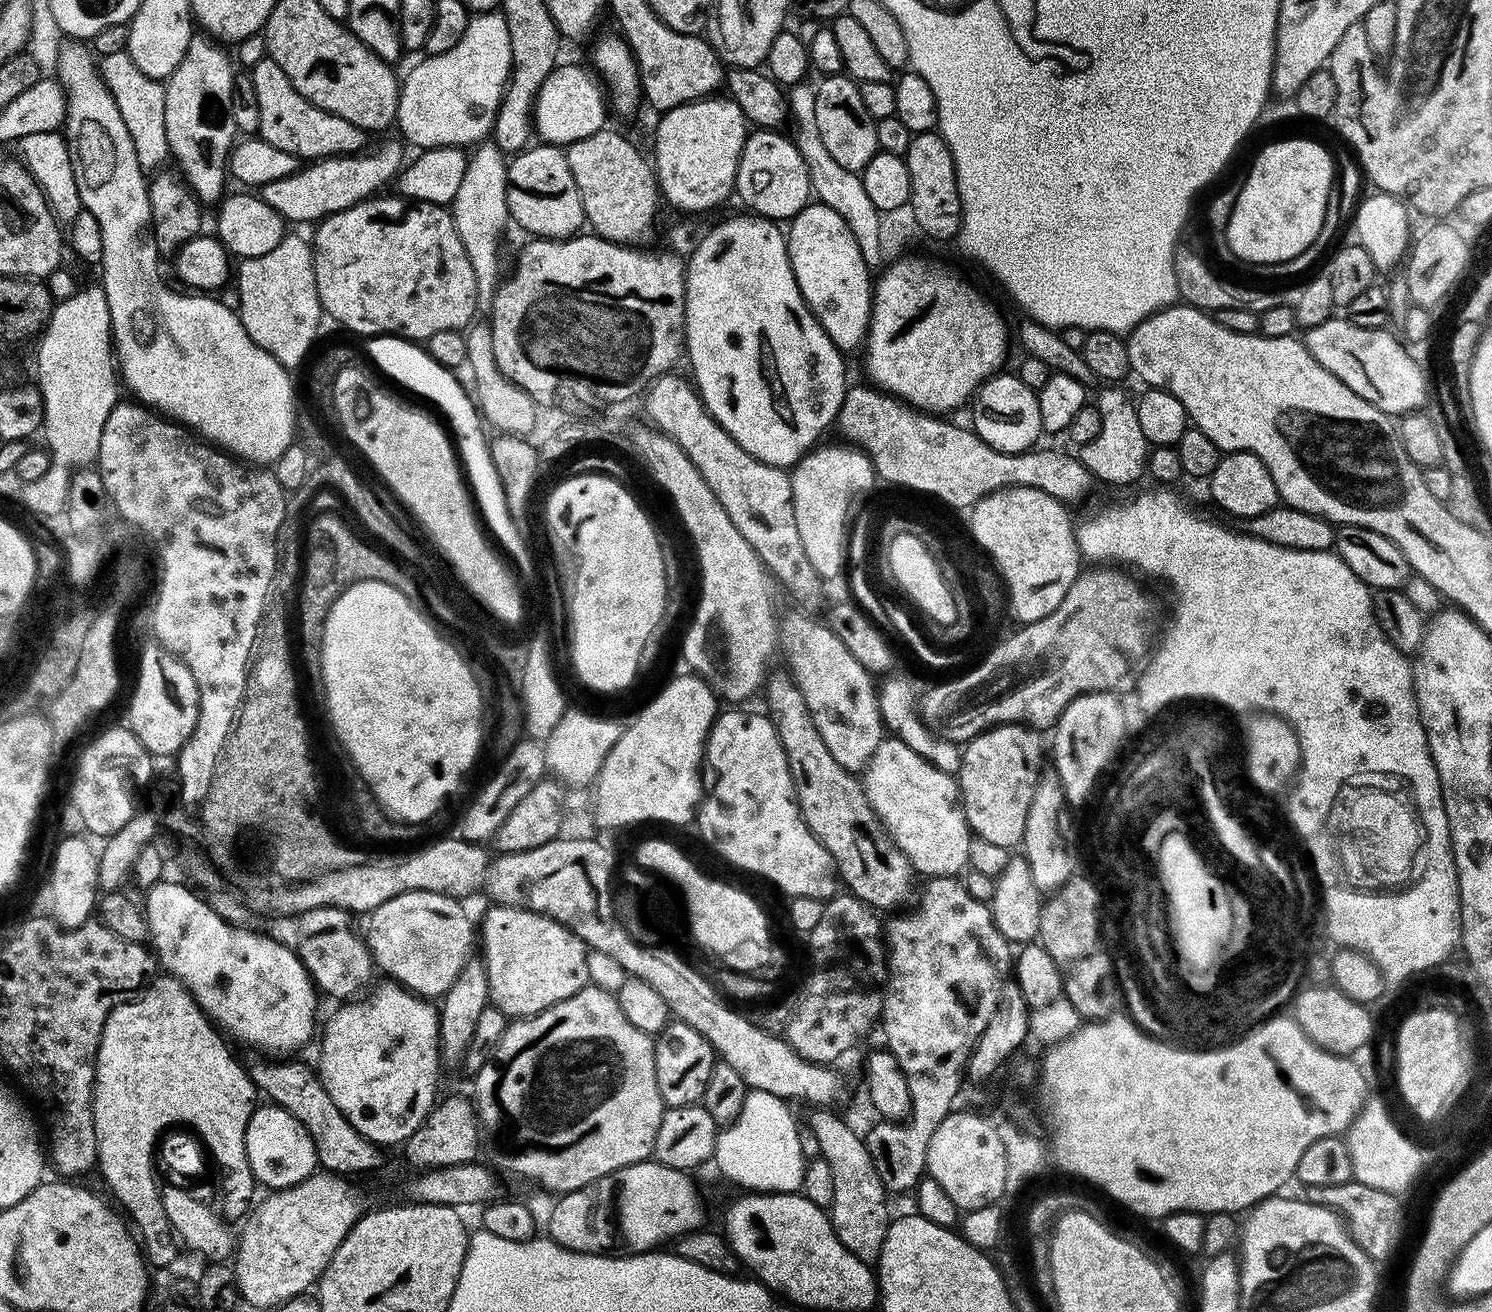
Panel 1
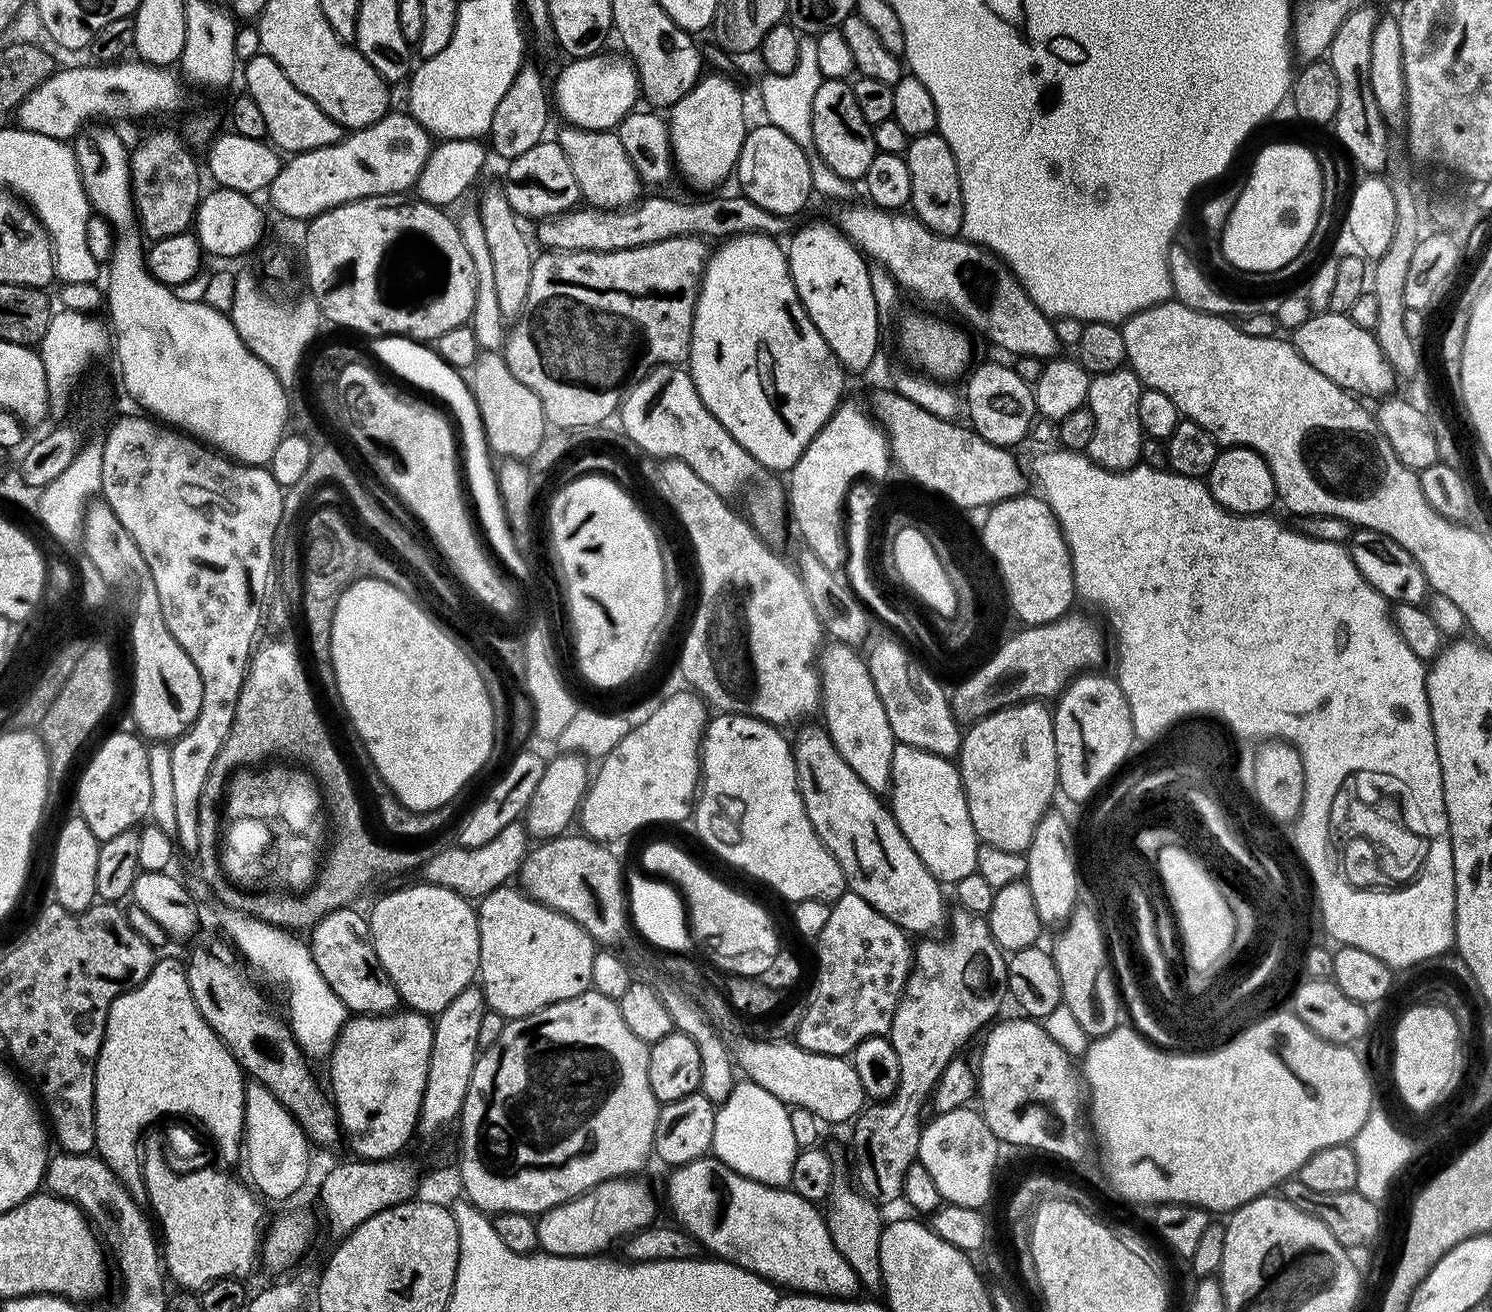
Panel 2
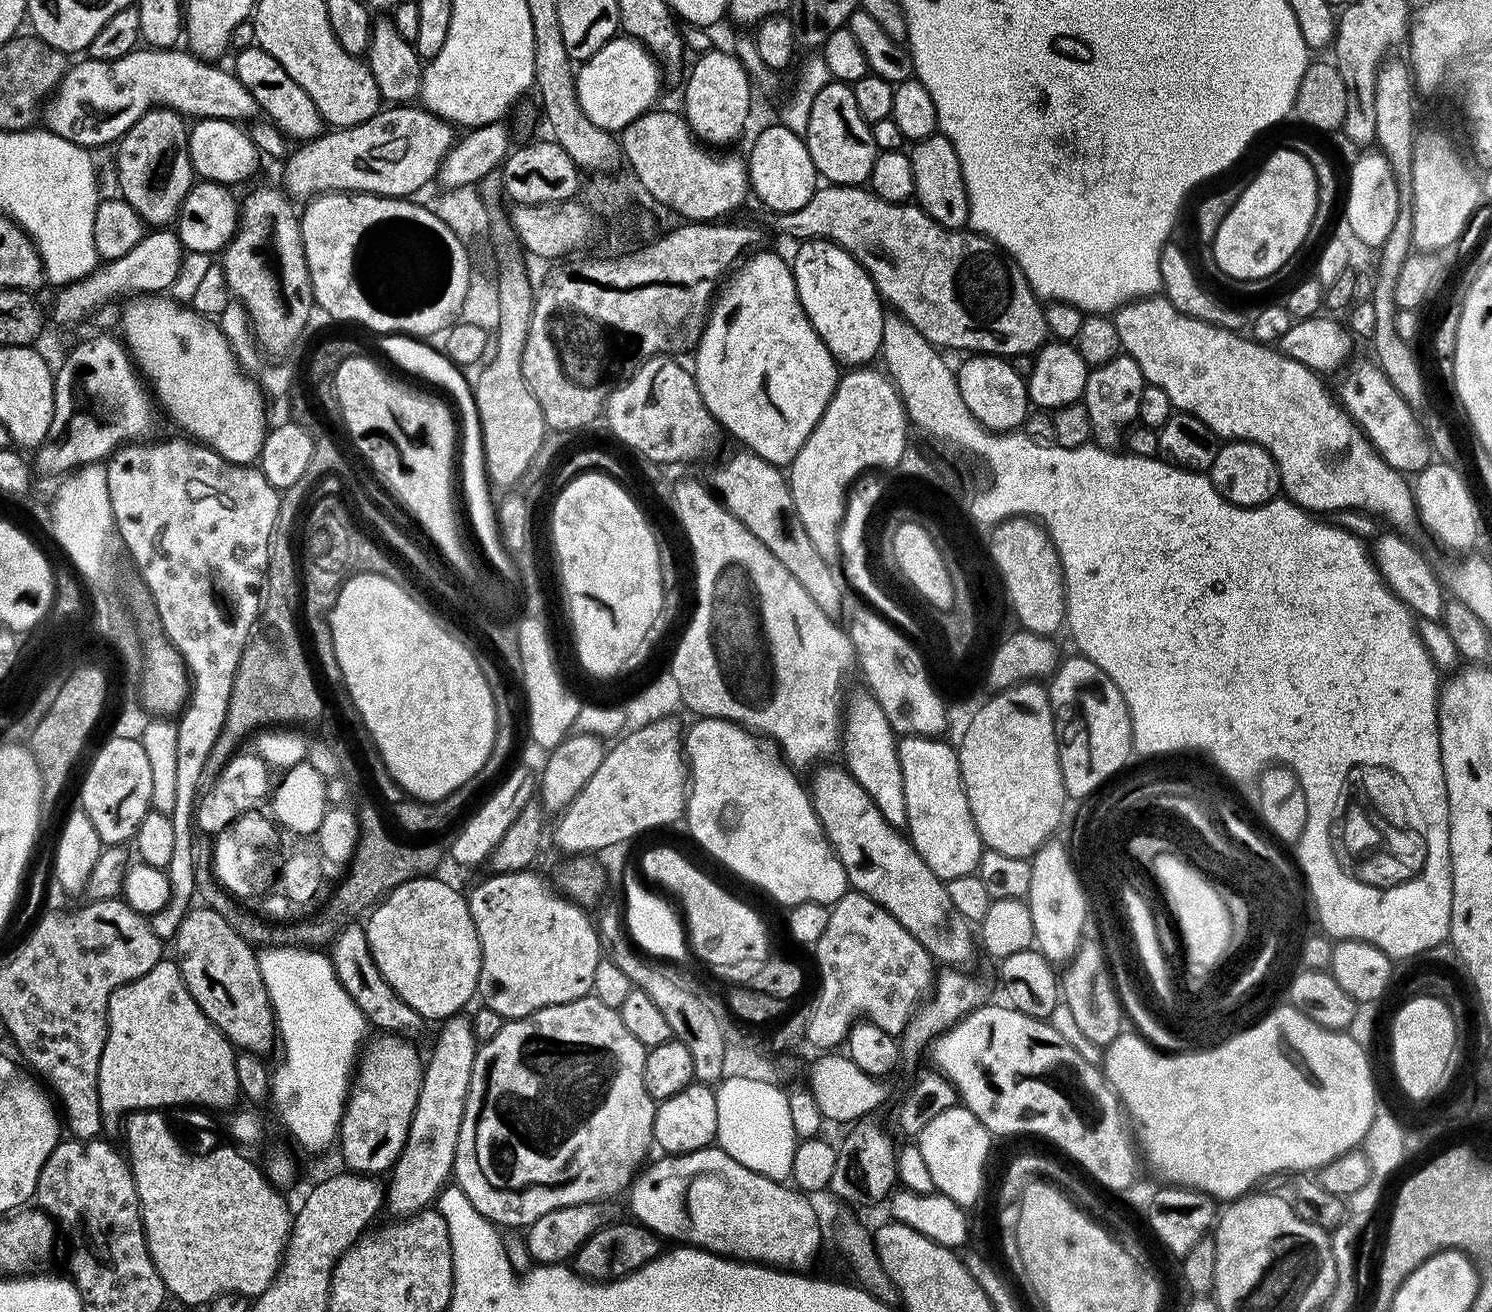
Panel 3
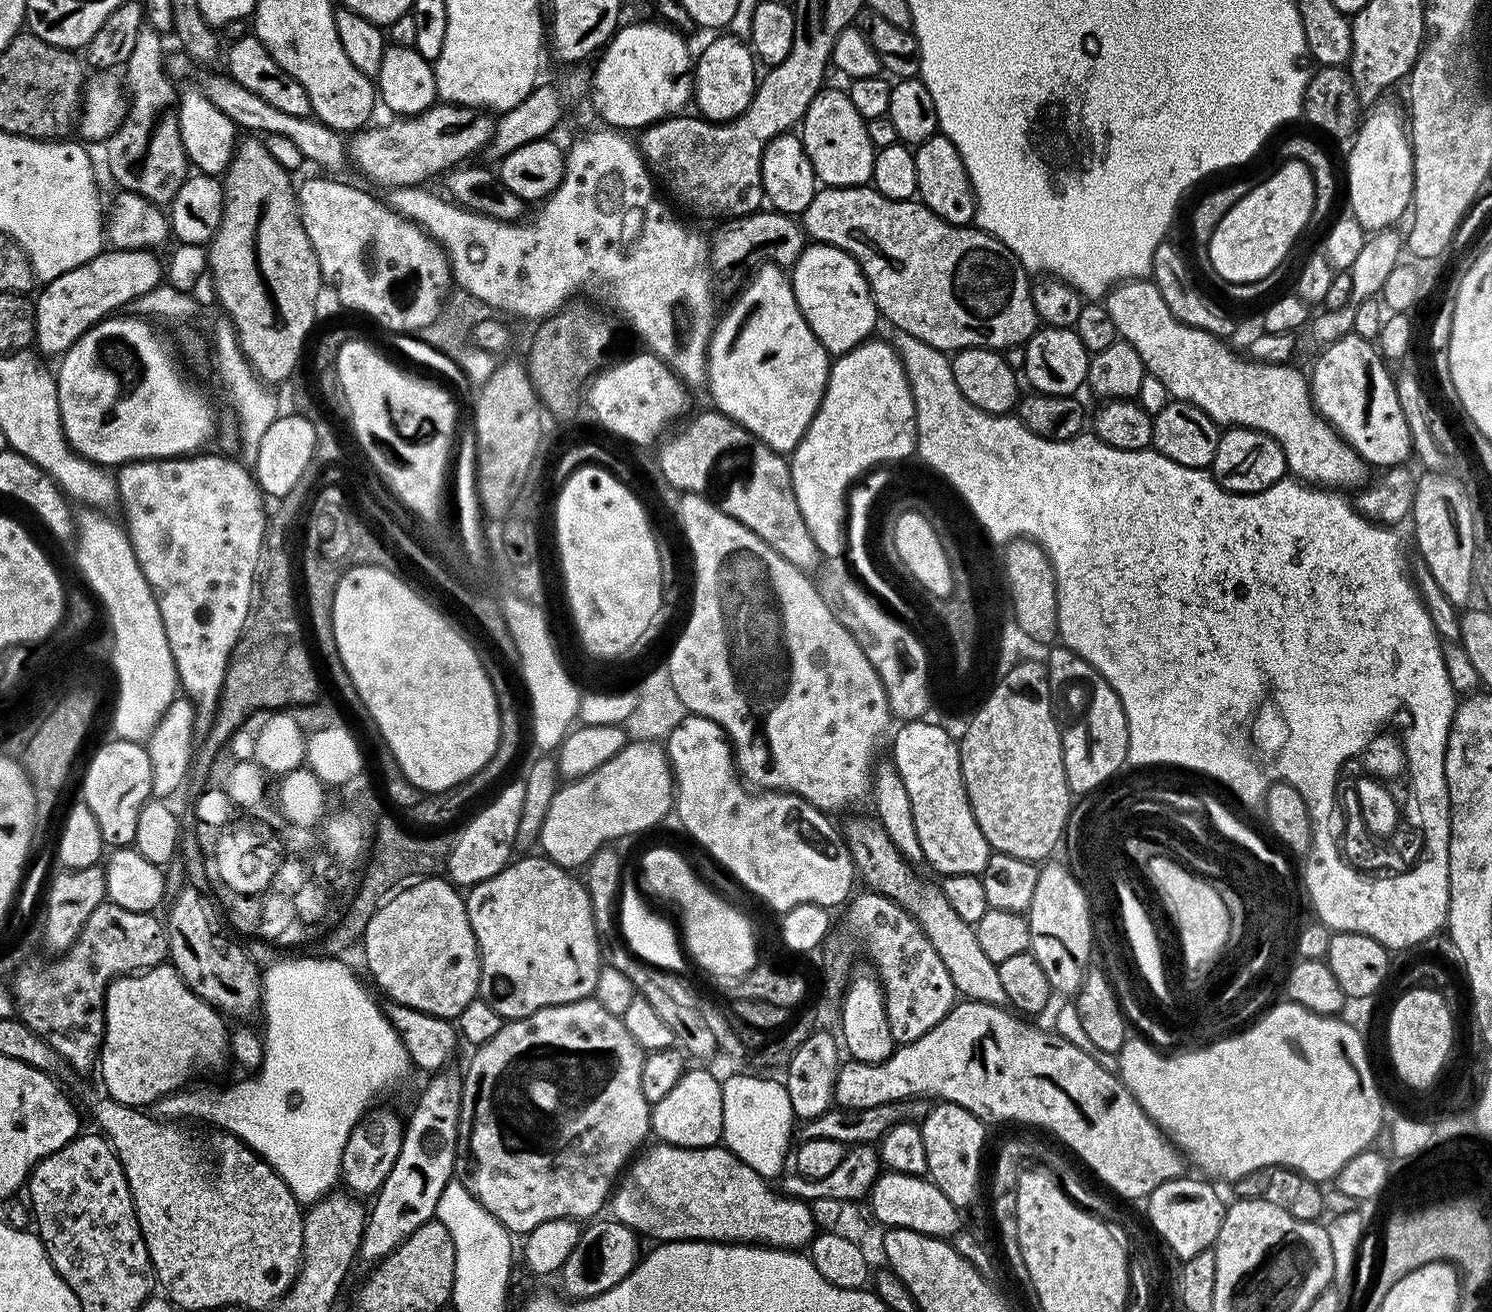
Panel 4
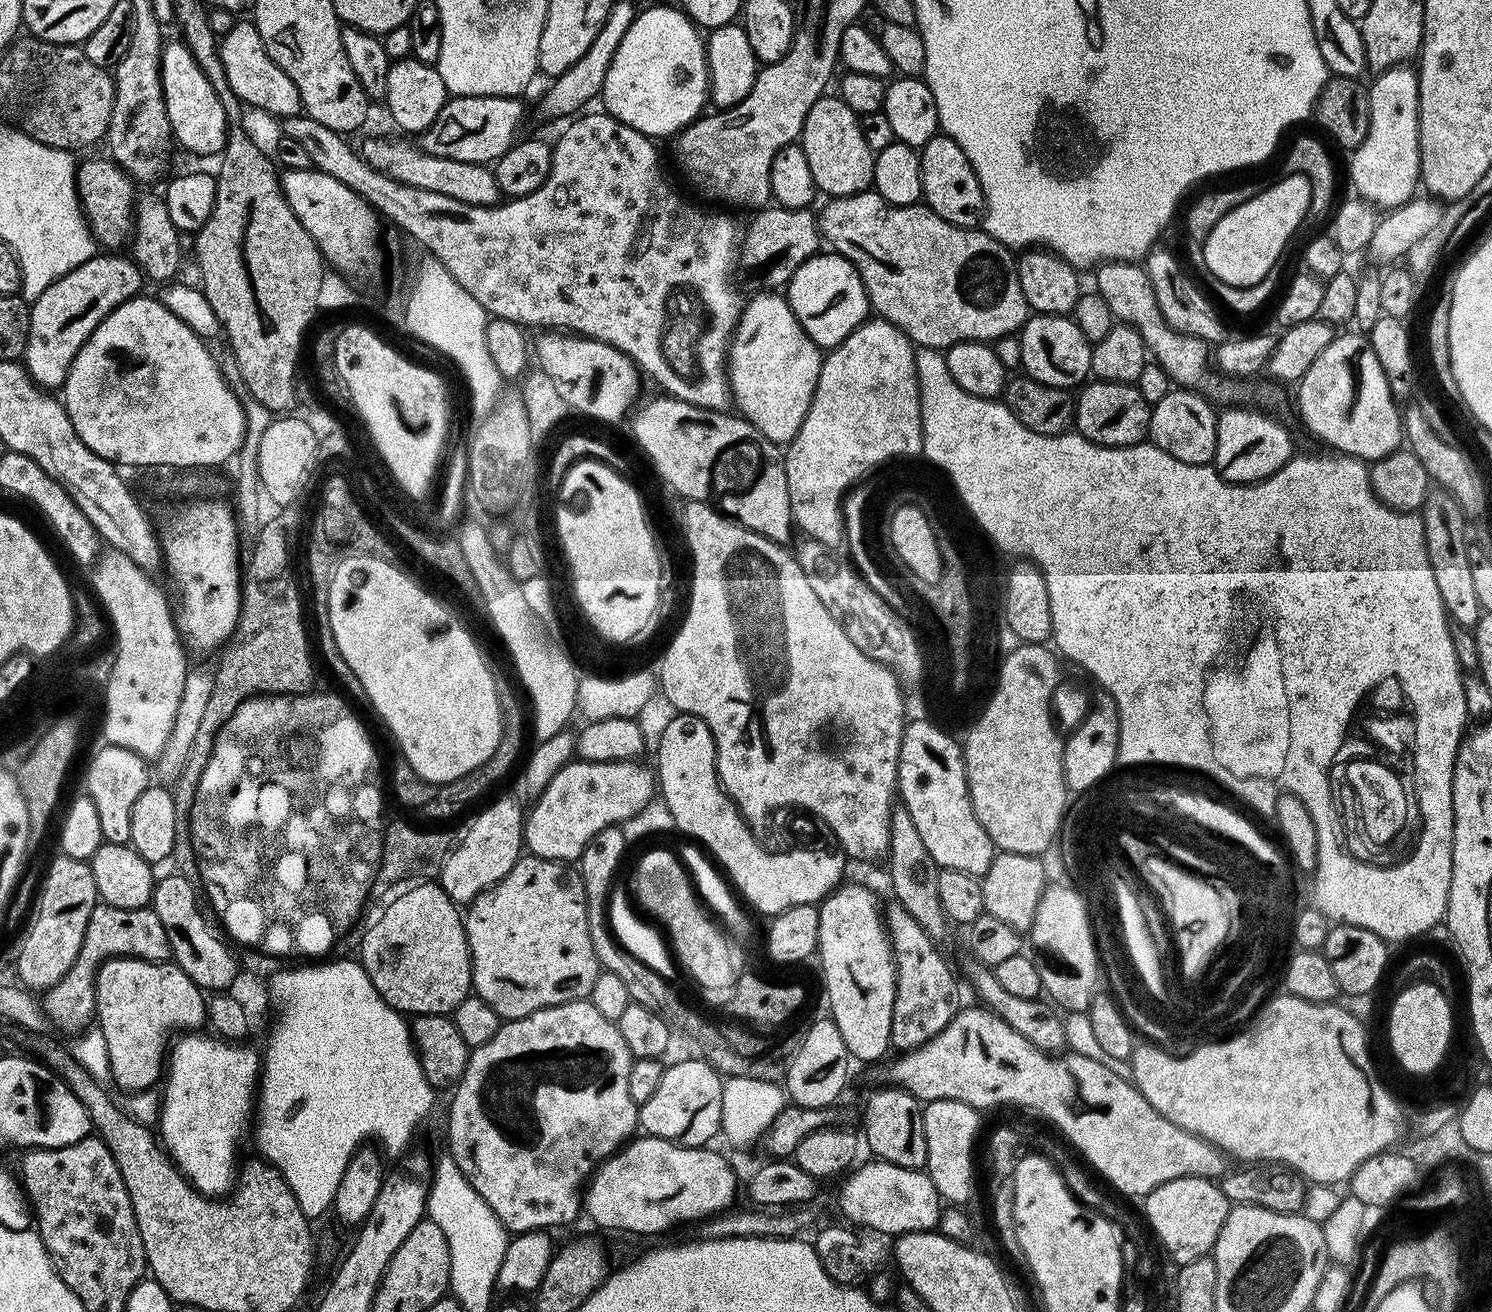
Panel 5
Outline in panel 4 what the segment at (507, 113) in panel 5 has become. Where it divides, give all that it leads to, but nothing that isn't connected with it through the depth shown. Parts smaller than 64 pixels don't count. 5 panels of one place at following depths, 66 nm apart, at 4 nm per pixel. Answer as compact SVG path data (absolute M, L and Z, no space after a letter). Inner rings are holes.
M437 102L427 112L417 116L392 118L389 121L389 124L384 124L381 128L368 126L355 133L346 148L354 168L356 164L357 170L366 179L381 184L381 189L384 190L389 188L414 188L428 182L424 180L430 179L431 176L438 175L437 177L439 177L441 174L471 161L468 159L475 152L480 154L485 151L492 140L494 129L493 117L487 111L479 108L463 108L460 104L449 104L447 102Z

